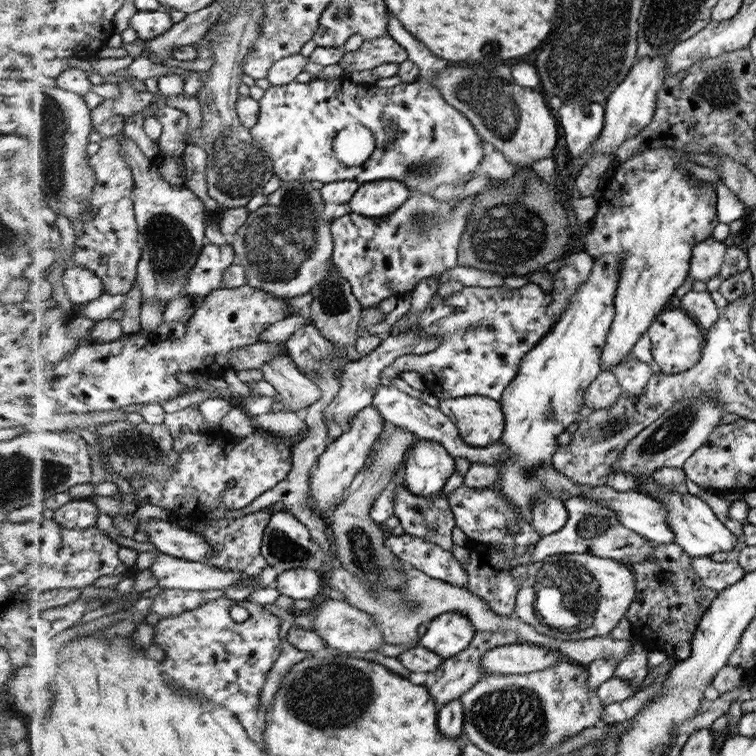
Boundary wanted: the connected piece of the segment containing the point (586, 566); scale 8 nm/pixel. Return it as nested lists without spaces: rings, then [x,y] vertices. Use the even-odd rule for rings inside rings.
[[[555,554],[534,564],[523,565],[522,584],[516,598],[514,618],[533,626],[540,634],[558,640],[576,640],[610,635],[612,628],[624,618],[628,606],[637,594],[635,574],[617,560],[600,558],[592,554]]]

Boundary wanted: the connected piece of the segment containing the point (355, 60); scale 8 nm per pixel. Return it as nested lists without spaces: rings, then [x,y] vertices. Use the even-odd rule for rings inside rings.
[[[384,35],[372,40],[364,40],[358,50],[345,52],[337,64],[349,74],[354,70],[370,70],[388,62],[400,64],[406,59],[408,59],[406,50],[395,39]]]

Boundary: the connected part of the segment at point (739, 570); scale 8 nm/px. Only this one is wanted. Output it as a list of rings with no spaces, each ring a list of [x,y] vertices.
[[[710,556],[691,558],[692,566],[705,585],[721,591],[736,584],[747,573],[736,559],[718,562]]]

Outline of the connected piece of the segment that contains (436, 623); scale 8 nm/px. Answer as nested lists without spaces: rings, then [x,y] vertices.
[[[449,612],[431,620],[420,646],[439,654],[443,659],[462,653],[475,638],[471,619],[463,614]]]

